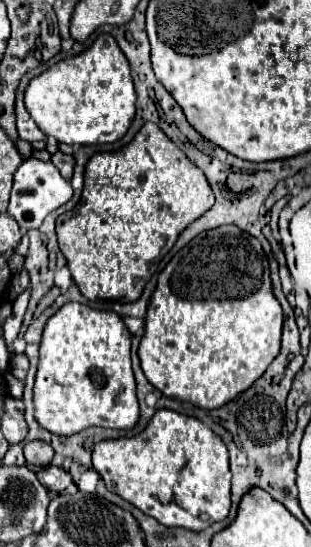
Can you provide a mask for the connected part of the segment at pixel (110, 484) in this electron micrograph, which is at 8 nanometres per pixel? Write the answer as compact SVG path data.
M159 409L135 437L107 439L93 449L93 467L111 493L117 493L165 527L203 531L227 517L231 507L229 453L203 421Z

